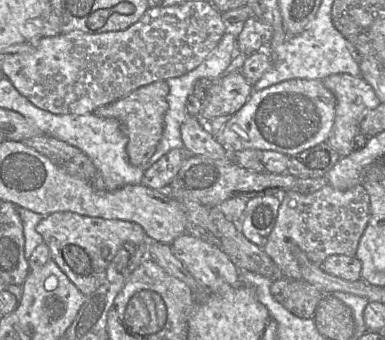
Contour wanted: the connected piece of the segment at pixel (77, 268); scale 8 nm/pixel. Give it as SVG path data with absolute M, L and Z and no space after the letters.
M67 211L45 216L36 226L36 231L49 247L51 259L85 296L93 293L106 281L109 264L125 243L138 245L148 240L144 229L136 223Z

